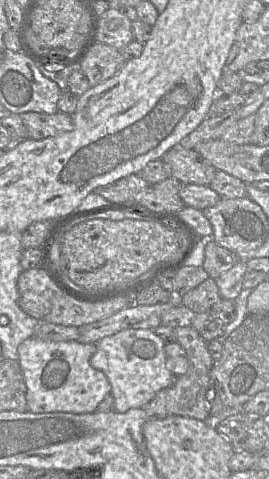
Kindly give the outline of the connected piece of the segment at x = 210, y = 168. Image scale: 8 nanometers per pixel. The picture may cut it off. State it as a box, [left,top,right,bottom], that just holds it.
[161,146,217,186]

